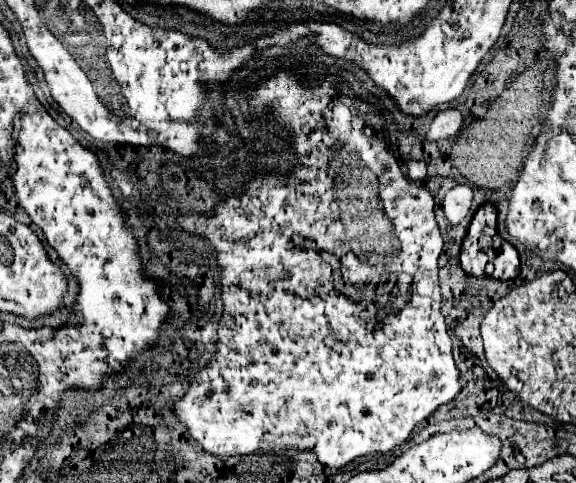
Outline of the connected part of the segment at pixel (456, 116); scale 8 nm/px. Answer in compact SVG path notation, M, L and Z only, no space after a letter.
M454 108L442 110L434 116L434 120L426 132L426 140L434 142L440 138L454 138L460 132L462 124L464 124L464 116L458 110L454 110Z

